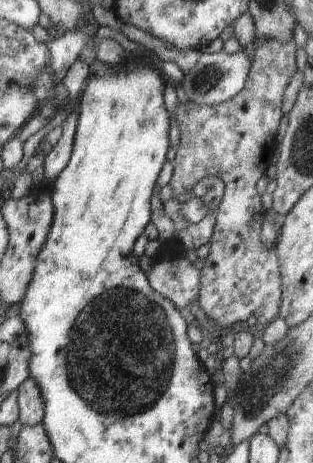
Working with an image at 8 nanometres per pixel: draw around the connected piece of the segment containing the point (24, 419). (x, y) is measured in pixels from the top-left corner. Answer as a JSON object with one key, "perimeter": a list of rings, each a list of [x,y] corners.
{"perimeter":[[[28,376],[18,387],[17,402],[19,406],[19,422],[23,426],[40,424],[44,418],[44,400],[38,384]]]}

